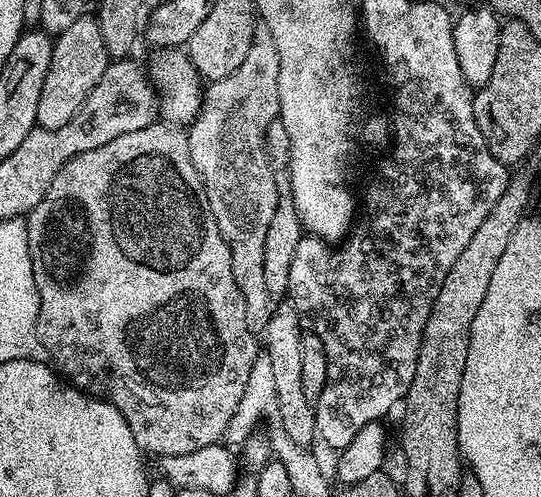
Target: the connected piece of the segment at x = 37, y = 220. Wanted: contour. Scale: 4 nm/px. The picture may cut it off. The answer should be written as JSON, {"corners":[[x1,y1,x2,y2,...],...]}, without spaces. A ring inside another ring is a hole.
{"corners":[[155,121,143,129,135,129,135,133,123,133,123,137,107,141,107,145,99,145,99,149,87,149,87,153,71,157,71,161,55,173,55,181,51,181,51,189,47,189,43,201,29,212,27,241,39,293,37,335,56,370,78,391,115,405,127,425,131,425,131,433,146,456,195,453,195,449,203,449,203,445,222,442,259,354,259,339,247,321,247,305,231,267,231,249,227,241,223,241,223,233,219,233,199,169,195,169,195,161,191,161,188,134,168,121]]}

